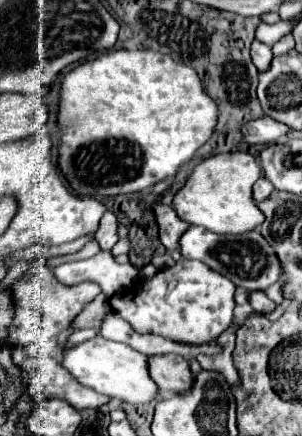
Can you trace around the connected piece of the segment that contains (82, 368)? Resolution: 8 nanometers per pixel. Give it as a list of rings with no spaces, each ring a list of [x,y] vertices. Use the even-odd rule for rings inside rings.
[[[94,337],[84,343],[72,345],[70,349],[64,351],[62,363],[60,363],[70,375],[80,383],[86,385],[98,393],[104,393],[108,397],[116,397],[126,403],[148,403],[156,397],[158,387],[148,375],[146,367],[146,355],[138,353],[130,345],[116,343],[104,337]]]

